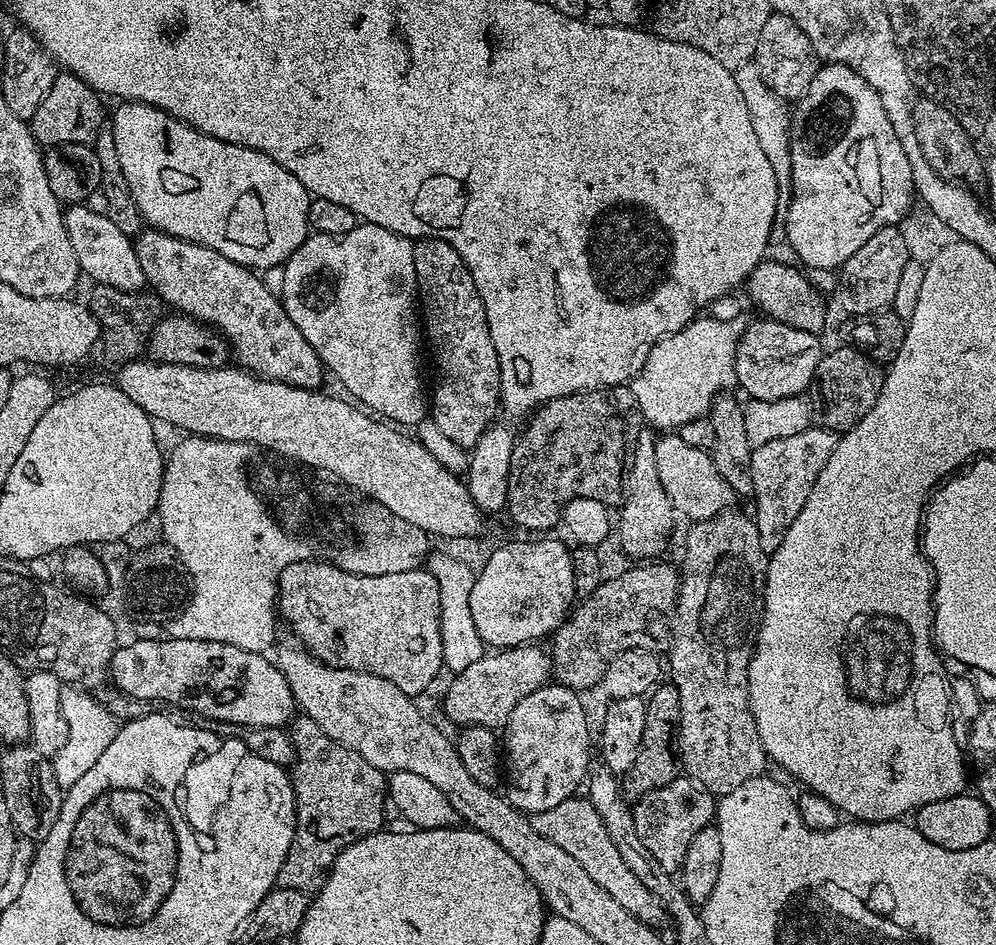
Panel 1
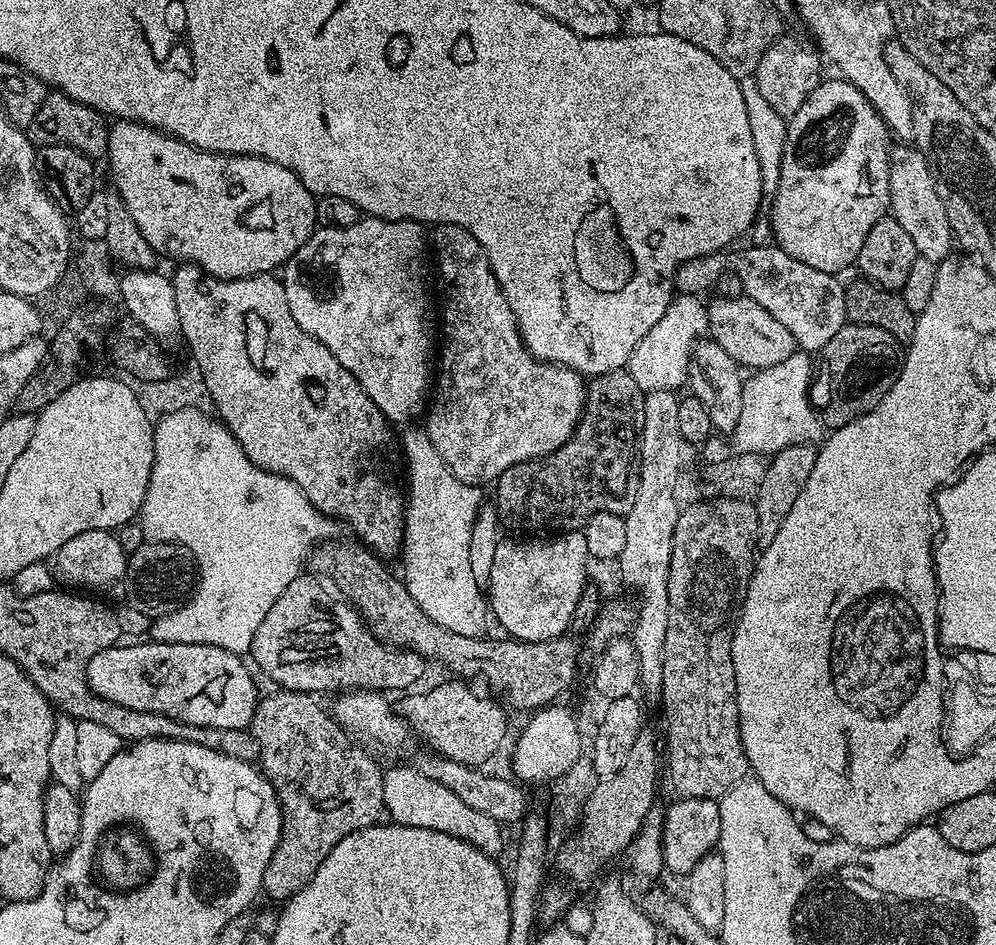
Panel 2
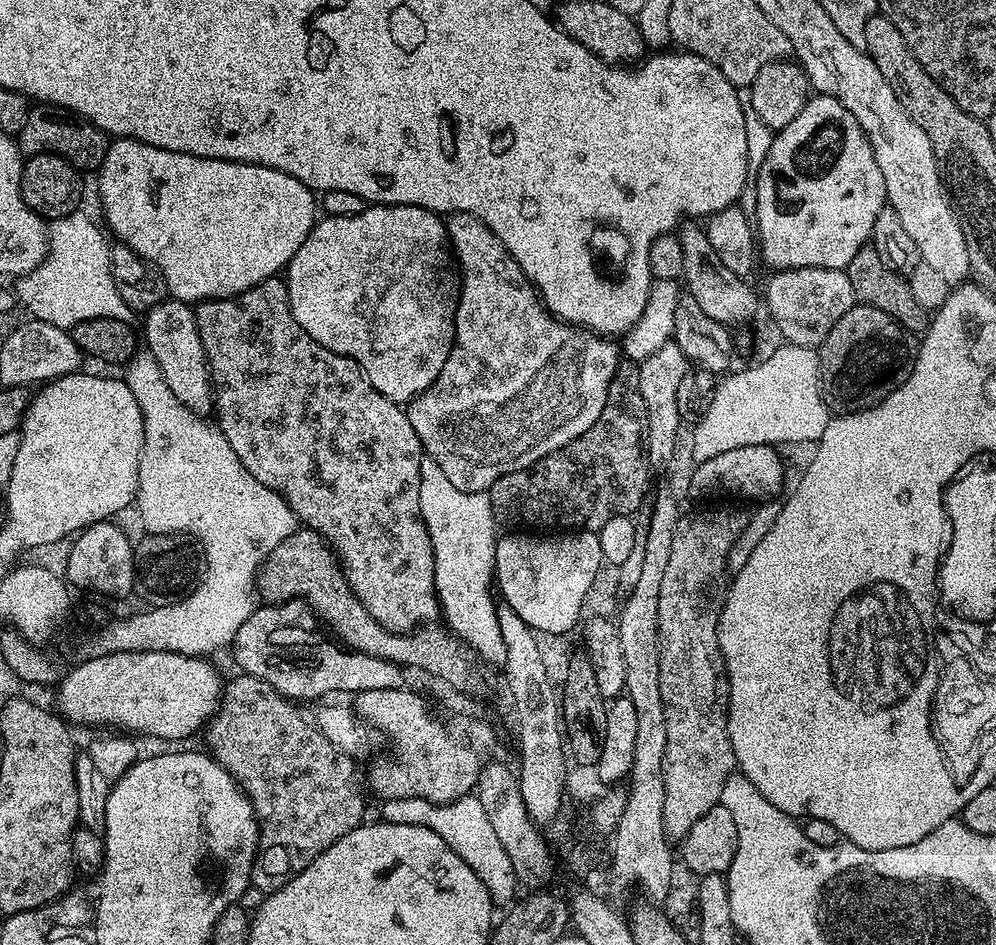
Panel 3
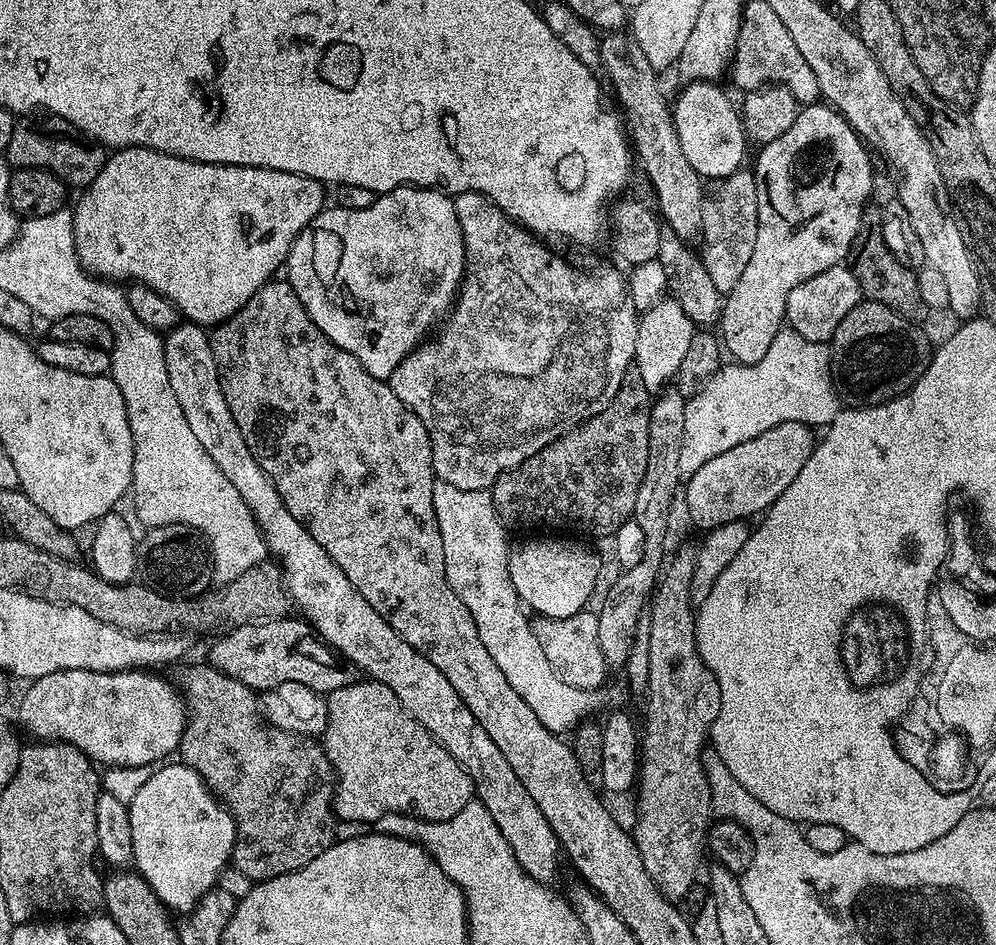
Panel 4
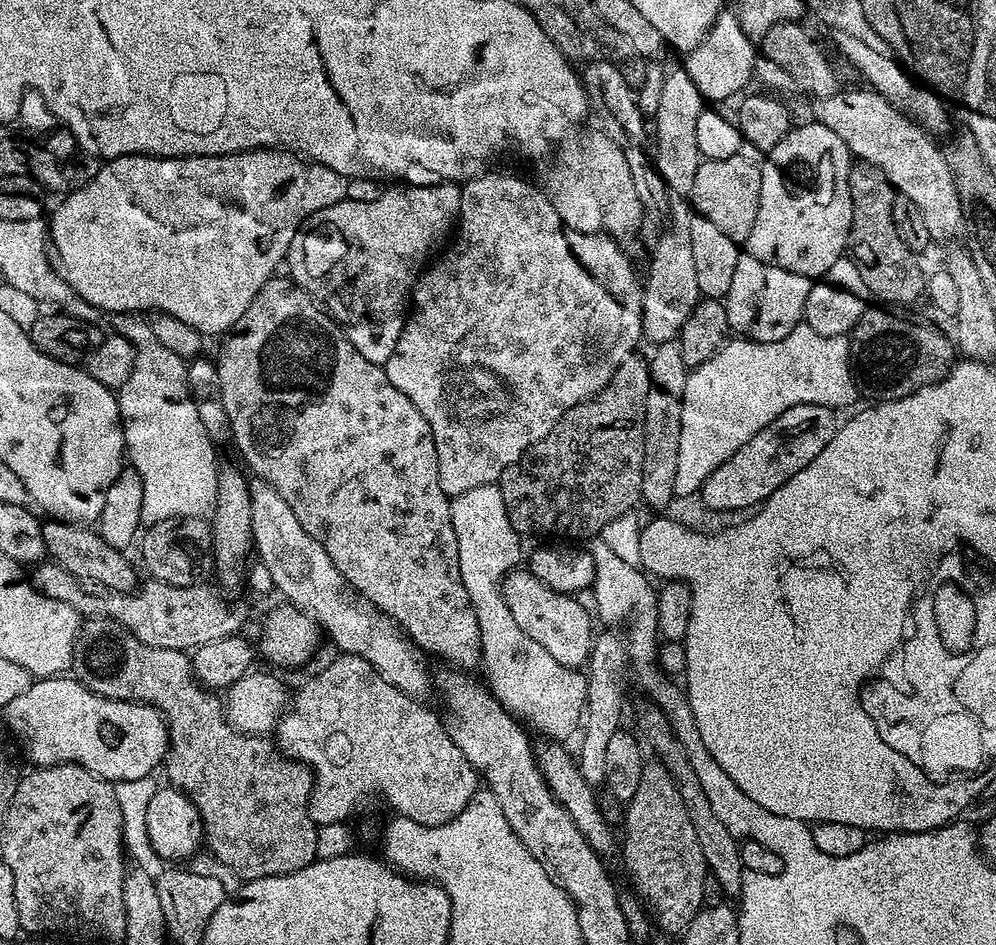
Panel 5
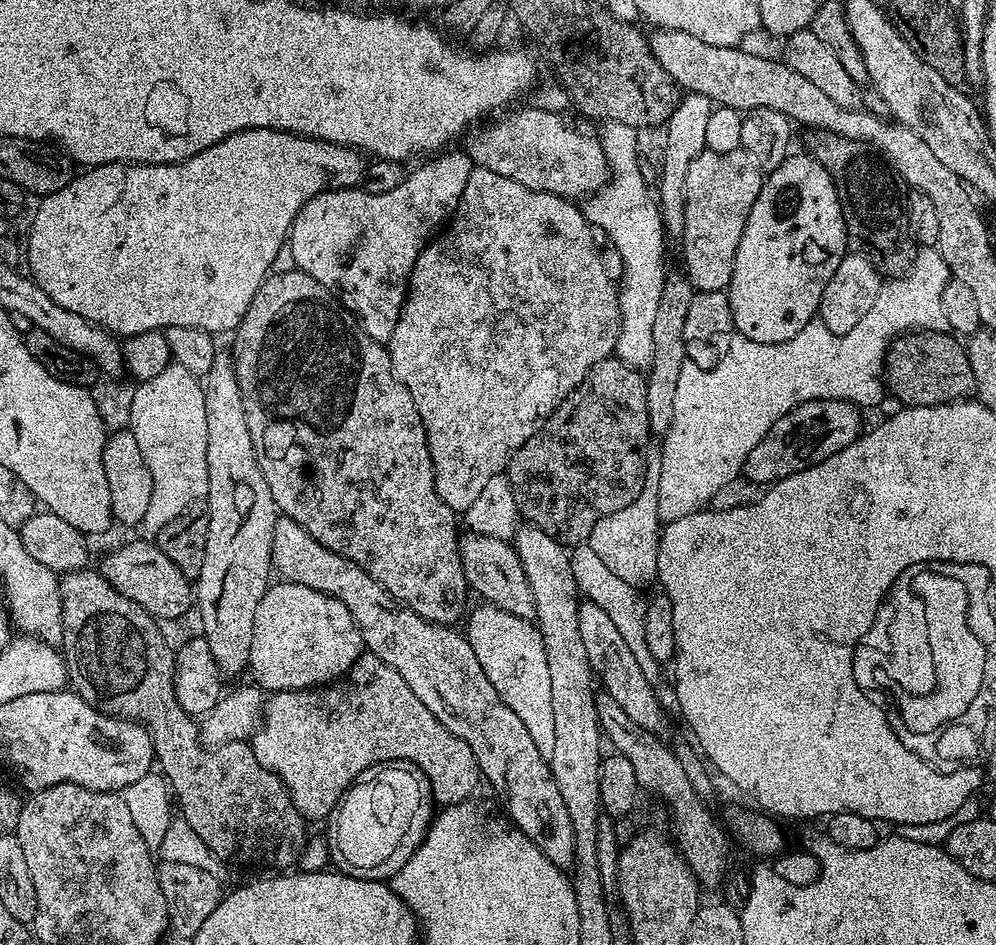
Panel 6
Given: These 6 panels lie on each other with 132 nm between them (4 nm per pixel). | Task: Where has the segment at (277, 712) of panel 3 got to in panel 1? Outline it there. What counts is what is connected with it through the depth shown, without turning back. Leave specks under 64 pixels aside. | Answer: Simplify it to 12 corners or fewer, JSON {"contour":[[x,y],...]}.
{"contour":[[297,715],[281,888],[385,827],[386,776]]}

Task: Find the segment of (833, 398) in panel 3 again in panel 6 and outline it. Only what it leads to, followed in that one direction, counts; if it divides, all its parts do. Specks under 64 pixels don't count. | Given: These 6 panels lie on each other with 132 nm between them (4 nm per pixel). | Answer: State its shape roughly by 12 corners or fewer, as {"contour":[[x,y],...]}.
{"contour":[[948,332],[895,337],[883,379],[901,405],[963,401],[976,386]]}

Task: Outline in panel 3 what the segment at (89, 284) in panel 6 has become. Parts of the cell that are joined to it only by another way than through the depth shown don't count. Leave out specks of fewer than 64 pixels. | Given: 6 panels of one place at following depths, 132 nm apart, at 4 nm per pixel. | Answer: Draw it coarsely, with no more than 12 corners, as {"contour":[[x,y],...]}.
{"contour":[[116,138],[103,223],[185,302],[287,269],[298,178]]}

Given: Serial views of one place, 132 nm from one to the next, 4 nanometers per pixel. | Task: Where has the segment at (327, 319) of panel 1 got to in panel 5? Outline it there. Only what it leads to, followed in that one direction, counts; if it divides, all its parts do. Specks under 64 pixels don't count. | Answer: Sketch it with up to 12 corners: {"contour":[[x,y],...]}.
{"contour":[[452,182],[385,187],[301,224],[291,279],[383,366]]}

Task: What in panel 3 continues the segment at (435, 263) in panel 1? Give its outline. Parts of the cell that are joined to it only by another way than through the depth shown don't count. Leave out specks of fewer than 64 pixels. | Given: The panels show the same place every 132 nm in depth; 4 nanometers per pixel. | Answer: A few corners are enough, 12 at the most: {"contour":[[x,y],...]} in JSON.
{"contour":[[474,214],[456,341],[406,411],[458,490],[586,434],[622,352]]}

